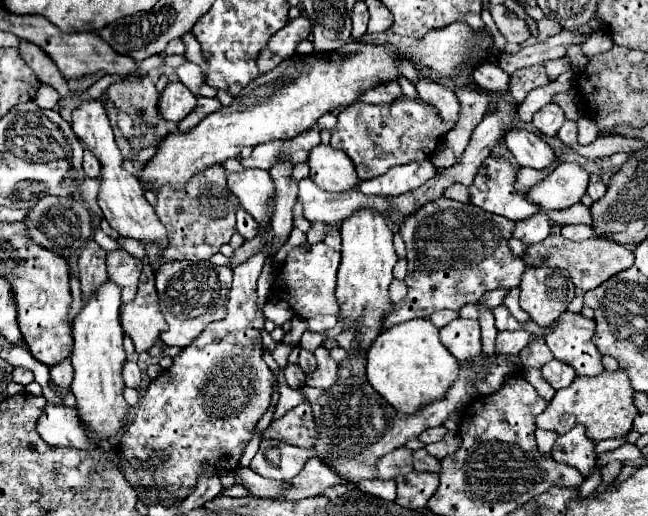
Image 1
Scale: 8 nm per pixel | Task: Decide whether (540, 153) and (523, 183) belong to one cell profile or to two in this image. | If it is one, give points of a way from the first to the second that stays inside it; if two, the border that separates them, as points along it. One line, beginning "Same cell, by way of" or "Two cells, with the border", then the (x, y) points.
Two cells, with the border (523, 169), (535, 171), (543, 170), (544, 168), (547, 168), (555, 160), (555, 157)

